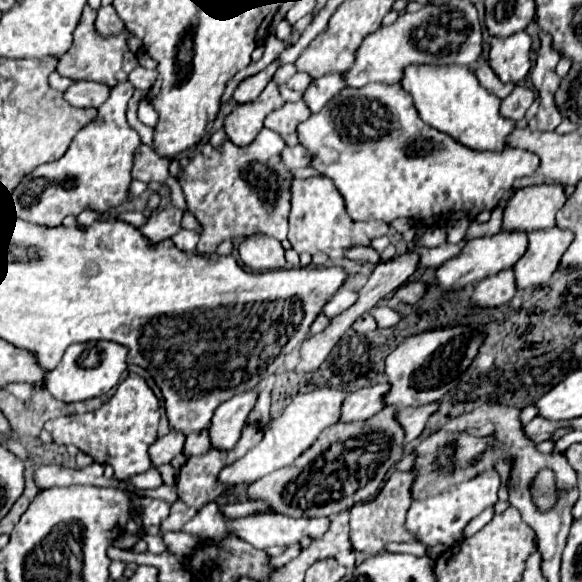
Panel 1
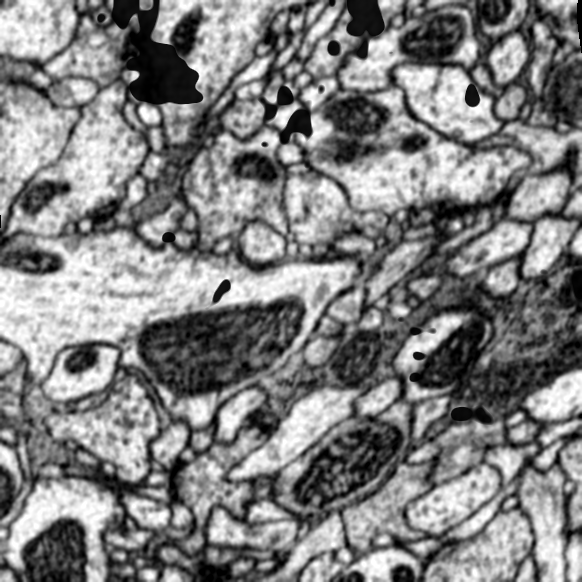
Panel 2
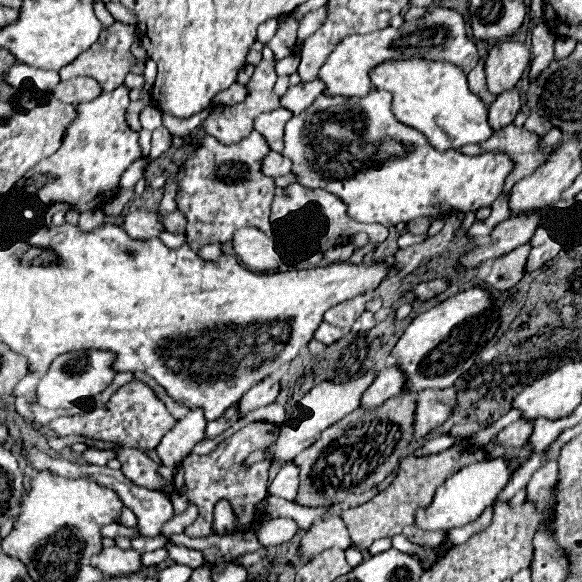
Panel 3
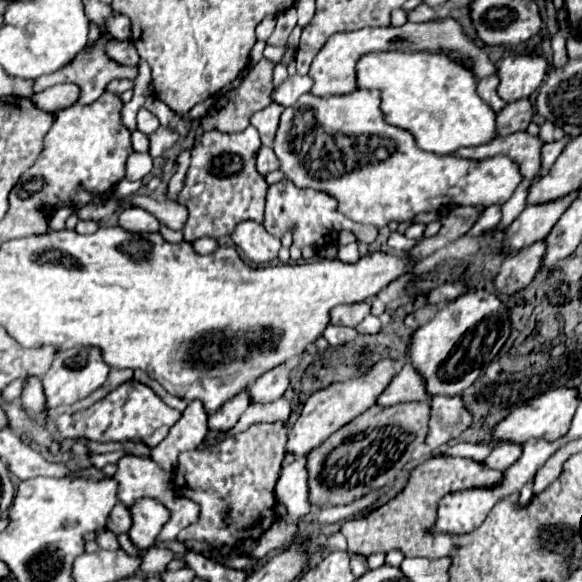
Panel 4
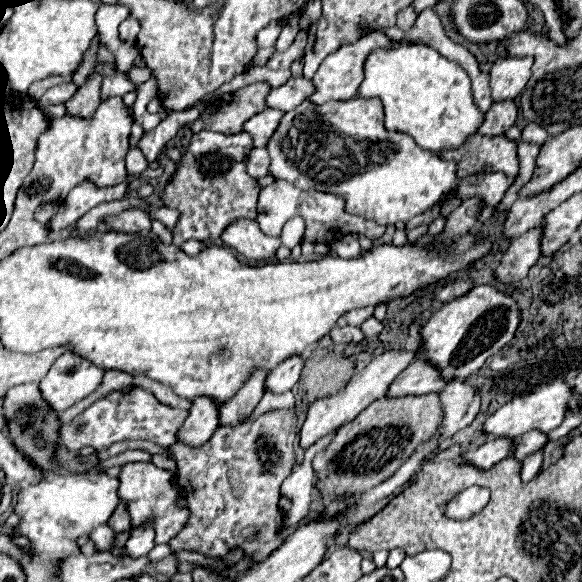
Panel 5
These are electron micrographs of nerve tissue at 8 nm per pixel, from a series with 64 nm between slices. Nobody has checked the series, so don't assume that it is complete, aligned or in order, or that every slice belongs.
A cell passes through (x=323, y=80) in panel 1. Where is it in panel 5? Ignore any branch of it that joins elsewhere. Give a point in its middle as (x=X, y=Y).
(x=290, y=95)

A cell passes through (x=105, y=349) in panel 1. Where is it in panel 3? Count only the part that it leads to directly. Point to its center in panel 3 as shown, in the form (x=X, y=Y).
(x=75, y=378)

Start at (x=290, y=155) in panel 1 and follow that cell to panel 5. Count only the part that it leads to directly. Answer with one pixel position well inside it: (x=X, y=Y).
(x=258, y=165)

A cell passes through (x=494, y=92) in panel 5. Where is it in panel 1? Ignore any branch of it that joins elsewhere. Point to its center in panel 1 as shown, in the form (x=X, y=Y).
(x=510, y=56)

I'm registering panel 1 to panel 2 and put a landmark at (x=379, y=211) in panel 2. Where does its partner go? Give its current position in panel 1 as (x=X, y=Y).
(x=379, y=220)

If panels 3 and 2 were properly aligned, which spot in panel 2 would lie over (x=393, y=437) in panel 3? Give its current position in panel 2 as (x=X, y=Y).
(x=397, y=439)

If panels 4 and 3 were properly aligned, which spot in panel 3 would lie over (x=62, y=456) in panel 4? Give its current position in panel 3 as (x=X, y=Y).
(x=68, y=454)

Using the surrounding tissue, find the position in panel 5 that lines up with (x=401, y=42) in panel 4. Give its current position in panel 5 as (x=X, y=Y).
(x=408, y=45)

